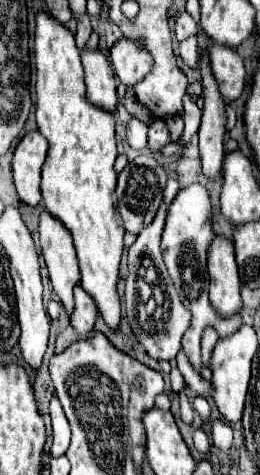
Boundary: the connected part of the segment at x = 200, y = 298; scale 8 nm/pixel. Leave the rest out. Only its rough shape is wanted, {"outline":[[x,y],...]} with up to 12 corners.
{"outline":[[204,185],[170,205],[162,255],[192,323],[182,349],[200,371],[200,337],[242,327],[208,299],[206,249],[214,237]]}

